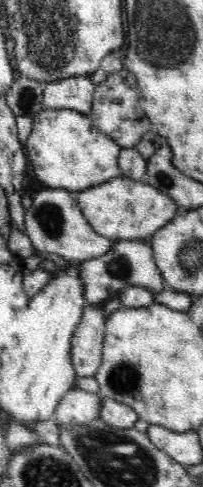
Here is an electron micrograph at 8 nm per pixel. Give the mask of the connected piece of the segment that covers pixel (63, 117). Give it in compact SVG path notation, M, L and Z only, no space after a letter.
M42 109L32 118L31 134L24 144L25 155L29 162L29 171L39 187L63 189L72 194L97 186L112 178L122 176L119 168L119 152L121 147L103 132L94 128L88 115L76 110Z

